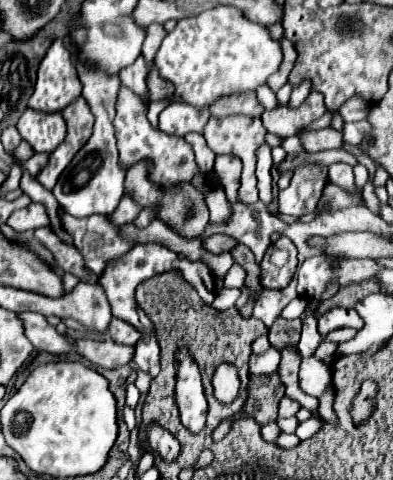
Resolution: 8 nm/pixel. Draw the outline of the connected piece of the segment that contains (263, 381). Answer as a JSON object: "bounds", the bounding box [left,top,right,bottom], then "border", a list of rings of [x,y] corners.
{"bounds":[236,371,286,425],"border":[[[278,371],[272,375],[250,375],[248,399],[236,417],[252,417],[260,425],[272,423],[276,419],[278,401],[284,397],[284,391],[286,387],[280,381]]]}

